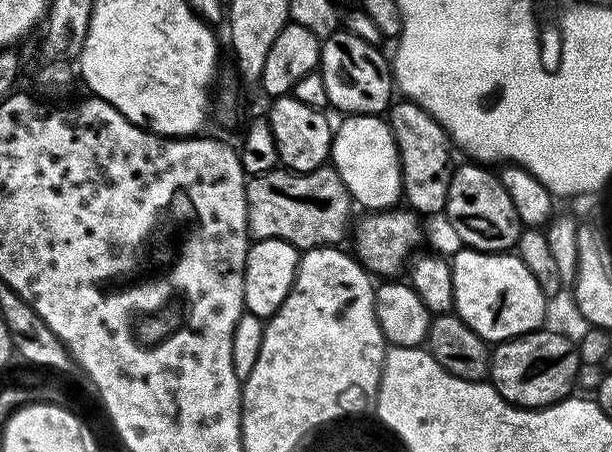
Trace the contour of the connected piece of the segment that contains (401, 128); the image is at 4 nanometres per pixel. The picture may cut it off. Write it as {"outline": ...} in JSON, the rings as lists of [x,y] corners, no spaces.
{"outline":[[[410,100],[396,101],[390,107],[386,119],[391,125],[397,144],[399,167],[403,173],[402,197],[408,202],[406,205],[419,216],[442,215],[446,208],[446,196],[453,171],[453,163],[451,164],[453,143],[447,137],[447,130],[434,116],[425,112],[425,108]]]}

